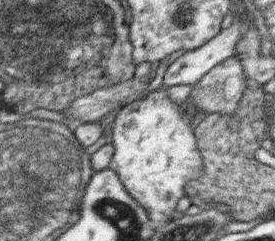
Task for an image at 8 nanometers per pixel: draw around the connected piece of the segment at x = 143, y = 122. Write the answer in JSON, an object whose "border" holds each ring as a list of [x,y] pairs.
{"border":[[[152,91],[115,111],[111,127],[114,147],[108,168],[121,179],[127,193],[140,203],[155,223],[167,224],[183,187],[203,177],[203,161],[191,129],[191,115],[171,103],[165,91]]]}

